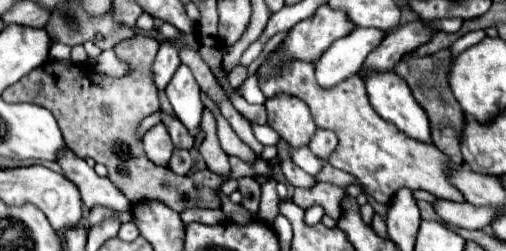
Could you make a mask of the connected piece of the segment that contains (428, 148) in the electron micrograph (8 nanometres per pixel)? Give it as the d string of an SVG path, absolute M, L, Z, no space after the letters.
M286 60L280 74L258 76L258 88L266 98L276 94L288 94L304 100L312 112L312 118L318 128L328 128L338 134L338 146L330 154L328 162L352 174L360 186L380 204L388 204L392 196L400 188L410 190L426 190L436 198L446 198L454 202L462 202L462 194L448 182L446 172L452 168L450 160L434 148L434 144L426 144L414 140L394 128L394 124L382 120L368 102L368 94L364 90L364 80L360 74L352 74L332 88L322 88L314 78L314 62L302 60Z

